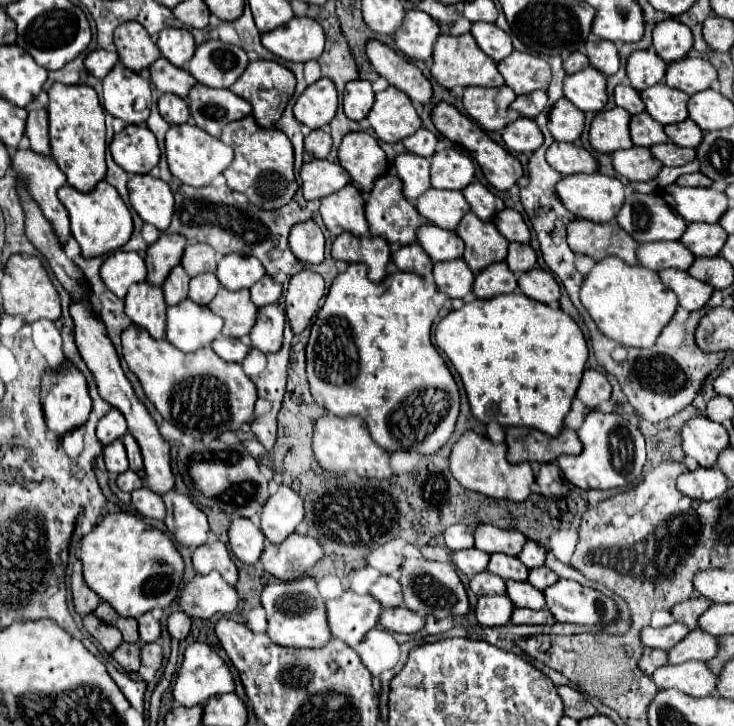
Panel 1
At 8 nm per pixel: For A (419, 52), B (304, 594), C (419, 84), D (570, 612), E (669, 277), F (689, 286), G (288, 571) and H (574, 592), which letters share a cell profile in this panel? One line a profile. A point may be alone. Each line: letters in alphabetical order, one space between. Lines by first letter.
A
B
C
D H
E F
G

